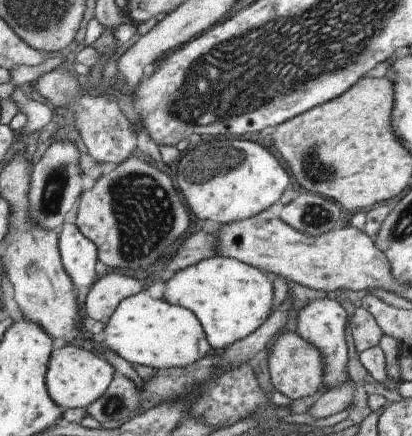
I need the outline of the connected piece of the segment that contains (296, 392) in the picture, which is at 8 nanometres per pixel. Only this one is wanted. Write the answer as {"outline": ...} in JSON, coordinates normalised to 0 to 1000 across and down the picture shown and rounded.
{"outline":[[[680,761],[675,780],[650,803],[650,856],[658,890],[704,913],[706,920],[733,915],[769,899],[784,862],[784,821],[774,805],[718,761]]]}

